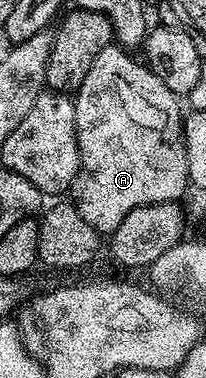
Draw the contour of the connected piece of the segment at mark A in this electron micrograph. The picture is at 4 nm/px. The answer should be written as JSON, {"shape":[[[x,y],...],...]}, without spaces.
{"shape":[[[112,45],[101,49],[101,53],[97,53],[97,57],[93,61],[93,65],[89,65],[89,73],[85,73],[85,81],[81,81],[78,91],[74,92],[75,101],[75,132],[77,133],[77,145],[79,146],[79,172],[75,178],[75,186],[73,188],[73,205],[81,213],[81,217],[85,217],[85,221],[89,221],[89,225],[93,225],[93,229],[100,233],[110,233],[117,229],[117,225],[121,225],[121,221],[125,221],[125,217],[129,217],[129,213],[133,213],[133,209],[141,209],[141,205],[153,205],[154,203],[173,203],[182,200],[182,195],[189,191],[187,181],[187,155],[183,152],[181,139],[181,114],[179,115],[180,100],[169,89],[169,85],[165,85],[165,81],[161,81],[161,77],[157,77],[152,73],[151,68],[146,62],[134,59],[134,54],[128,53],[124,48],[118,45]]]}

